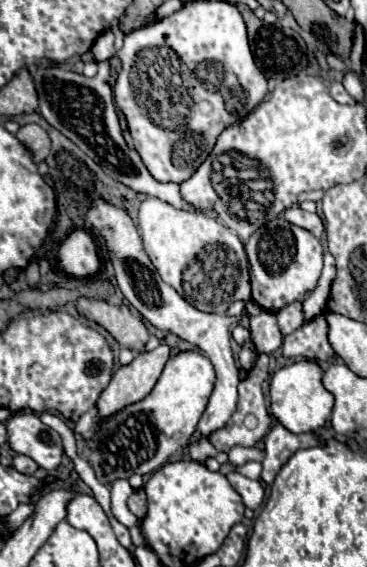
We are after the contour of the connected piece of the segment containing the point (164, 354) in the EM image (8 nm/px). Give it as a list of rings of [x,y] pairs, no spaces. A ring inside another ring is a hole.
[[[162,343],[154,351],[142,351],[132,363],[120,367],[96,403],[100,417],[110,417],[126,405],[144,399],[162,375],[166,361],[172,357],[170,351],[172,347]]]

